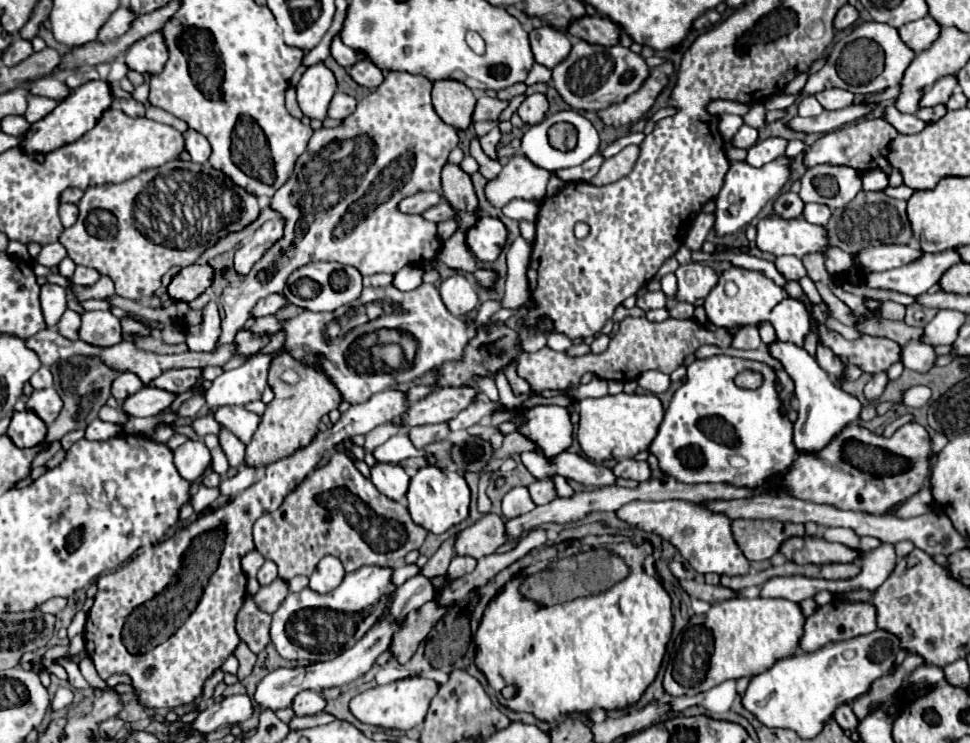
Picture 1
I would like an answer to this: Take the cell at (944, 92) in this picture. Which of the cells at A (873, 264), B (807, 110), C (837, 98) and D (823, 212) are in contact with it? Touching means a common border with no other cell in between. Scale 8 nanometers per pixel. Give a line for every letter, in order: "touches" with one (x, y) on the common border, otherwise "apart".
A: apart
B: apart
C: apart
D: apart

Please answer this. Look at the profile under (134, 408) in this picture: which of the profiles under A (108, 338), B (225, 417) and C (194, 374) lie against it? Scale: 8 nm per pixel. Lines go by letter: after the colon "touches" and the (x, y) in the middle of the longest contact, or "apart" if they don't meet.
A: apart
B: apart
C: touches (160, 389)

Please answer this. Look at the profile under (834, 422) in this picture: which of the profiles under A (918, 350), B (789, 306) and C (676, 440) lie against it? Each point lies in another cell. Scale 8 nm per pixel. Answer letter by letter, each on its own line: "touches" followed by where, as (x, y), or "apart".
A: apart
B: touches (790, 341)
C: touches (792, 436)

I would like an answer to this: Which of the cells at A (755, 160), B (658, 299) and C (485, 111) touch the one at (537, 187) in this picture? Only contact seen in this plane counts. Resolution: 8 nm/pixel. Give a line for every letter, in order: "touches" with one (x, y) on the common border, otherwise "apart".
A: apart
B: apart
C: apart

